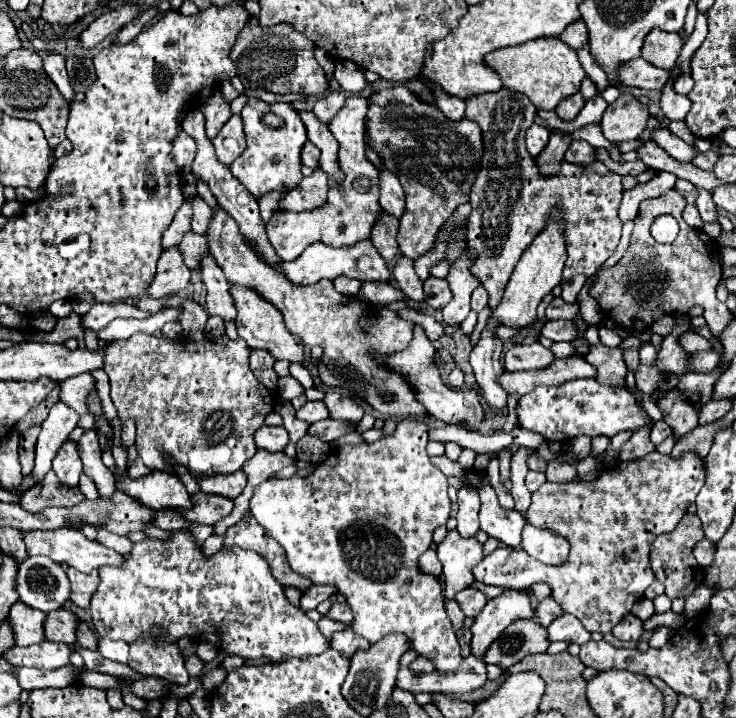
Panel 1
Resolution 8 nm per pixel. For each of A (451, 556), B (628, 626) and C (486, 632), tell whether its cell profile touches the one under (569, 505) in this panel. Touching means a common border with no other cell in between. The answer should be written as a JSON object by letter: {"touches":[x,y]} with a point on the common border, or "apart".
{"A":{"touches":[473,568]},"B":{"touches":[619,620]},"C":{"touches":[515,589]}}

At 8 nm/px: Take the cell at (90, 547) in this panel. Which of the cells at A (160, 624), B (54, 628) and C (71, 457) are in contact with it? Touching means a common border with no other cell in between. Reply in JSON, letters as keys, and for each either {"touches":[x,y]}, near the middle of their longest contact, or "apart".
{"A":{"touches":[113,565]},"B":"apart","C":"apart"}

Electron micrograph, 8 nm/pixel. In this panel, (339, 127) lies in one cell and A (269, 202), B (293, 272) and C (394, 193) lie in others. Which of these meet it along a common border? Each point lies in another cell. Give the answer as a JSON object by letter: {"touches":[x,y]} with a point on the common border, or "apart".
{"A":{"touches":[271,215]},"B":{"touches":[325,245]},"C":{"touches":[379,193]}}

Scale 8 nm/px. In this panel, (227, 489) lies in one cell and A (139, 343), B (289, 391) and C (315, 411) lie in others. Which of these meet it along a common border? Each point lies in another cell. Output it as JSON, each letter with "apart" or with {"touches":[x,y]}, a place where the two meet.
{"A":{"touches":[219,474]},"B":"apart","C":"apart"}

